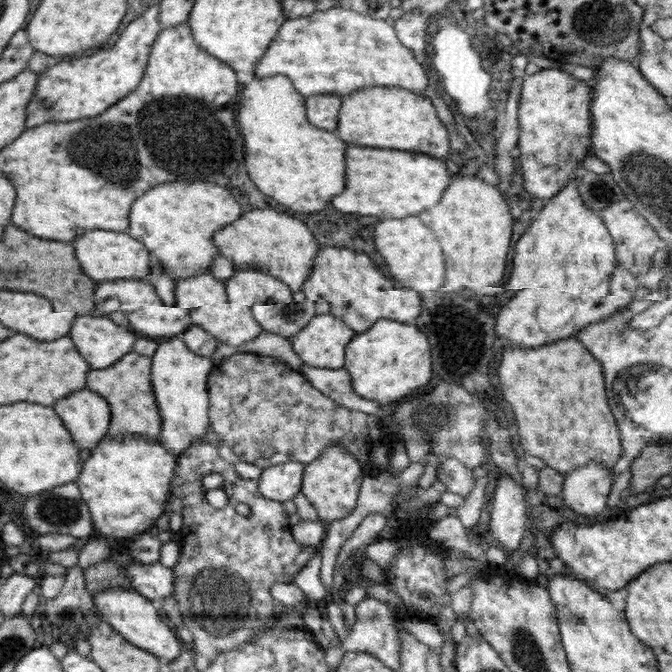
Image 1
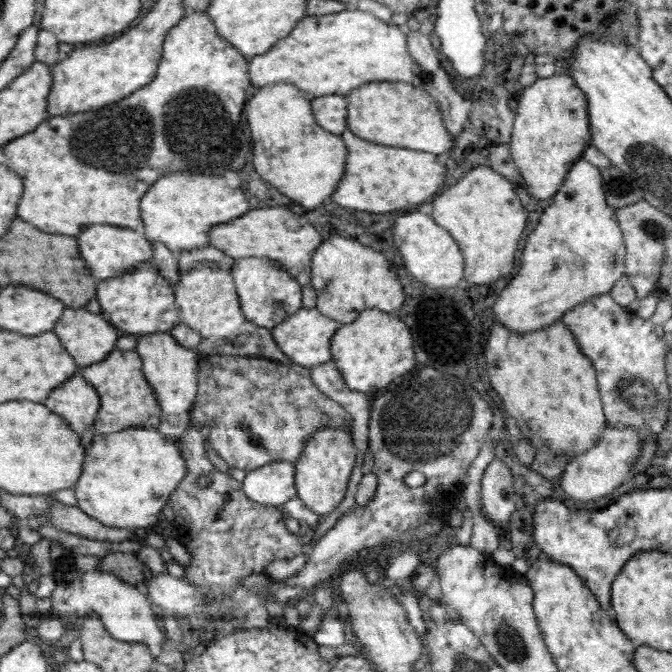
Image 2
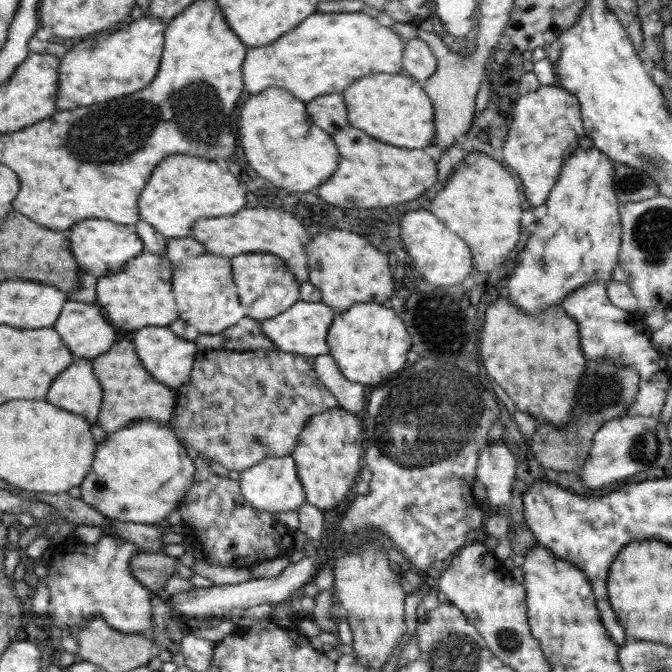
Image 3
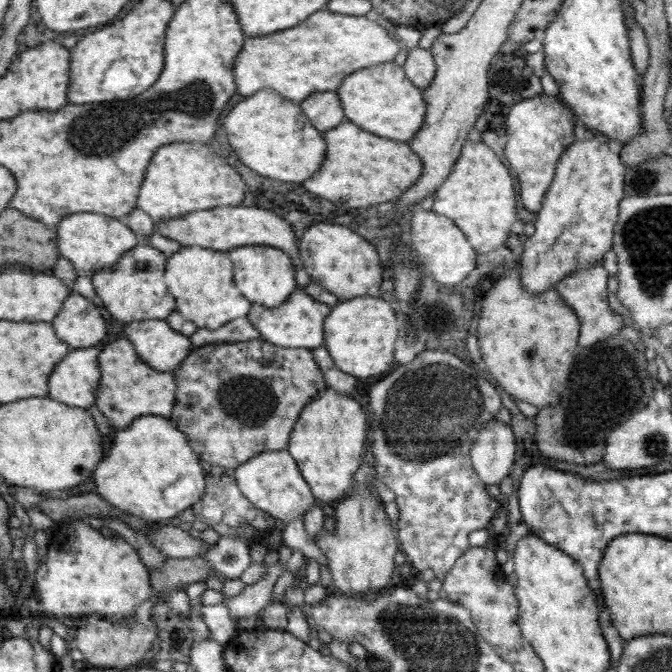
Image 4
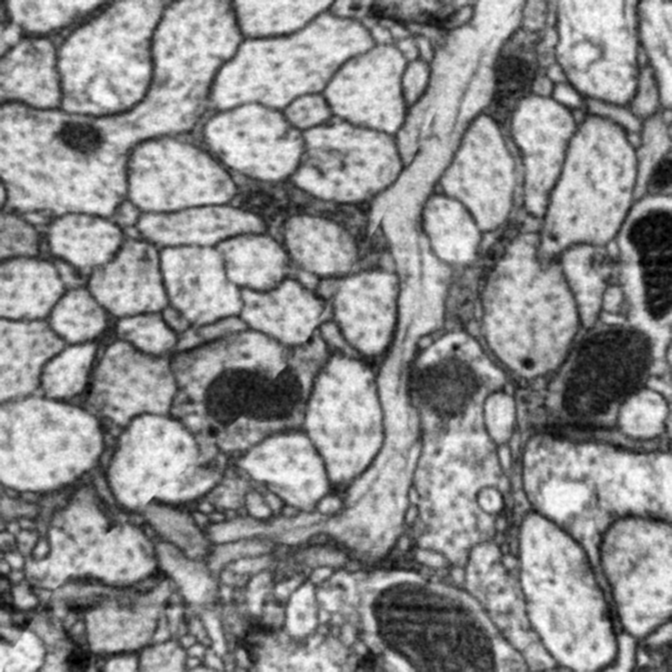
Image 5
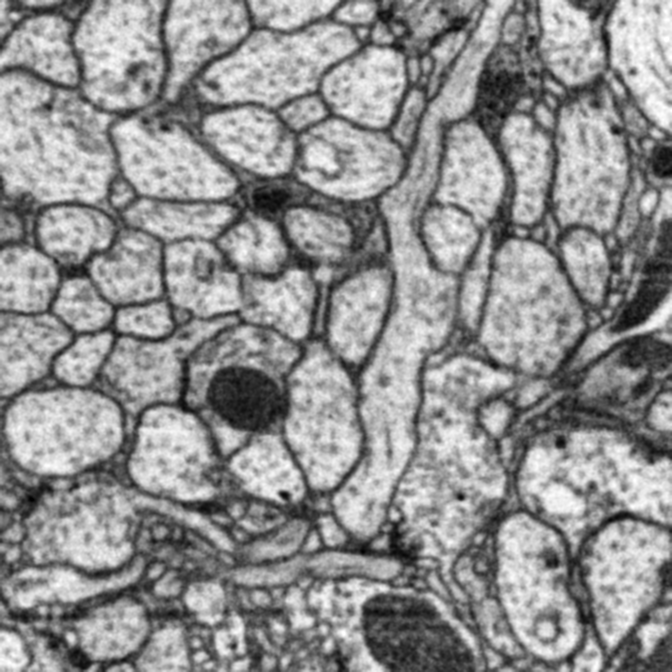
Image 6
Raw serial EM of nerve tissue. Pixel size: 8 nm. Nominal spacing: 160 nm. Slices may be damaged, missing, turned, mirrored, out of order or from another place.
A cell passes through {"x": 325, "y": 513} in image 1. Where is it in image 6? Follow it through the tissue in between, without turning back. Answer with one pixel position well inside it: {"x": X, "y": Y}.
{"x": 322, "y": 430}

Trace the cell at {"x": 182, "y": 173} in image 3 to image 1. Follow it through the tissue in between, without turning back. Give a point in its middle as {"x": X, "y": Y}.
{"x": 176, "y": 221}

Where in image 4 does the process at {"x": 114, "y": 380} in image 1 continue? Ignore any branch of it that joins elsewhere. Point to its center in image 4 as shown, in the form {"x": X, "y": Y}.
{"x": 130, "y": 390}

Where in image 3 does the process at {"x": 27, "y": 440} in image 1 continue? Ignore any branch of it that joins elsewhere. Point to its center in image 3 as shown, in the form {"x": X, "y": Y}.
{"x": 38, "y": 447}

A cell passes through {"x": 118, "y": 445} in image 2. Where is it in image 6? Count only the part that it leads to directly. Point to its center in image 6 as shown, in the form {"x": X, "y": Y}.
{"x": 173, "y": 450}

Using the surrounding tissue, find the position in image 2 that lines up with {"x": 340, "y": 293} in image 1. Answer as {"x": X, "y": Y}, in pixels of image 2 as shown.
{"x": 351, "y": 293}

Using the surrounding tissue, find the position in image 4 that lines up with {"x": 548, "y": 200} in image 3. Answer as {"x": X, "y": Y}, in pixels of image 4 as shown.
{"x": 548, "y": 200}

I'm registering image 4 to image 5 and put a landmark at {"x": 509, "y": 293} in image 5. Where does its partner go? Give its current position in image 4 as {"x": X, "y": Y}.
{"x": 504, "y": 301}

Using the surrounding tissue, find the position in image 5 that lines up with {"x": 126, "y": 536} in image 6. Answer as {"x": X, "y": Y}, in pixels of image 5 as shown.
{"x": 134, "y": 527}

